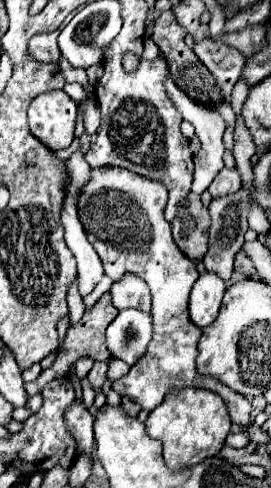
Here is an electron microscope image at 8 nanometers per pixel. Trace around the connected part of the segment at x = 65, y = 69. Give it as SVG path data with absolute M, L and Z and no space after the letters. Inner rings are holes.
M61 60L61 62L59 62L59 66L61 66L61 72L63 72L63 76L65 76L65 80L67 80L67 82L79 82L79 84L87 86L87 76L85 76L85 70L71 68L67 60Z

